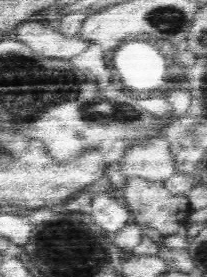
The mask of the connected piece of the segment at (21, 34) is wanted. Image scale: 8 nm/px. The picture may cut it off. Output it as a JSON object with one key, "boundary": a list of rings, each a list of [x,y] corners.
{"boundary":[[[21,22],[23,25],[17,31],[17,40],[21,41],[36,55],[47,59],[59,59],[69,61],[74,55],[84,51],[88,45],[79,41],[77,37],[65,39],[46,26],[43,22]]]}

